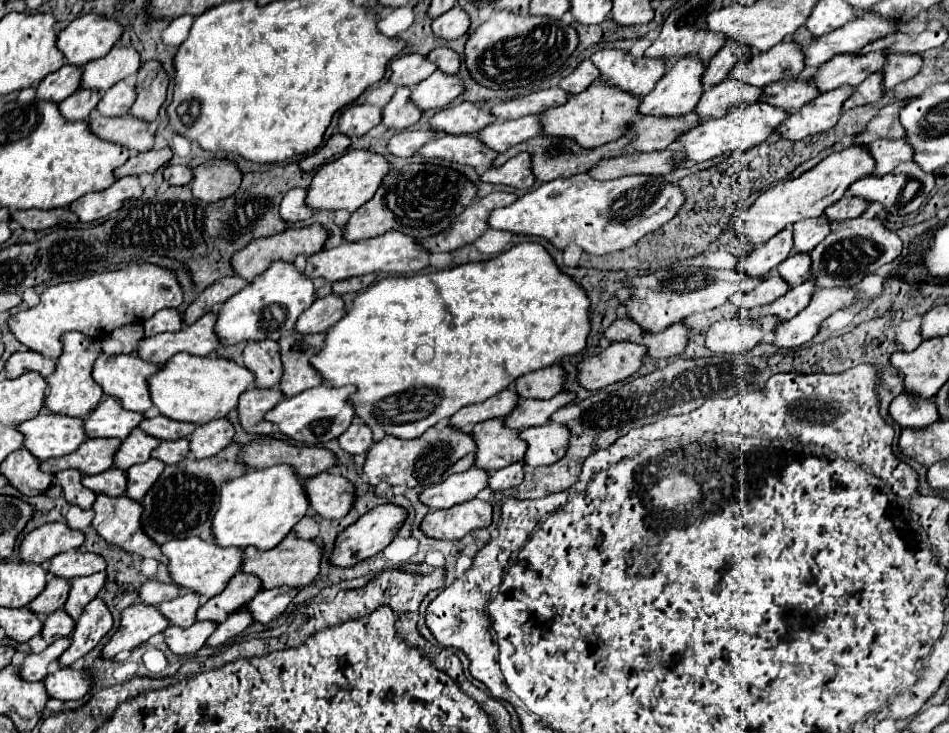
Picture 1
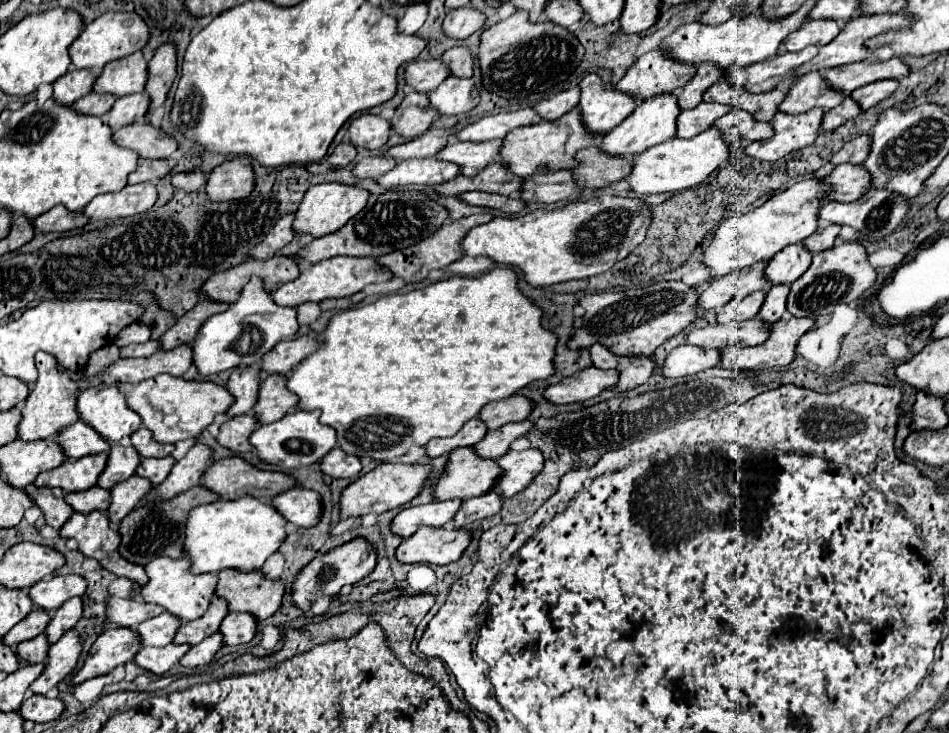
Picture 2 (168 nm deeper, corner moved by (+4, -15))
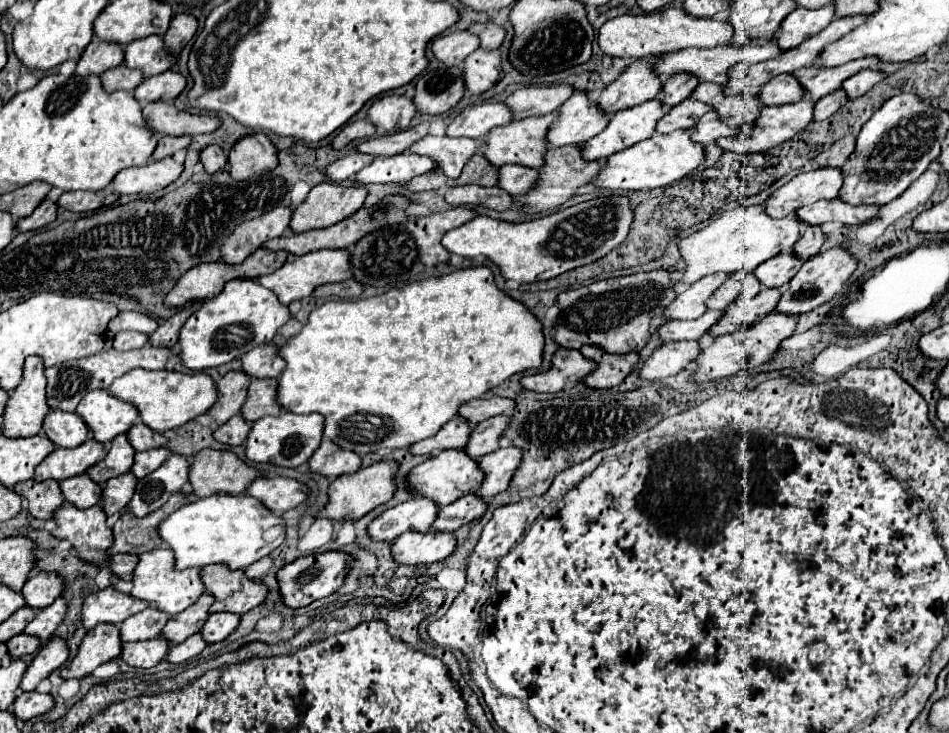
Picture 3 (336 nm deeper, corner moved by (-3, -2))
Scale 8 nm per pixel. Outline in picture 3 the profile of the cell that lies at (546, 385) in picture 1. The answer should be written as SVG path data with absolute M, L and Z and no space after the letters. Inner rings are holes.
M490 393L482 399L474 399L474 403L466 403L466 407L462 407L460 415L468 417L476 425L476 423L490 419L490 417L496 417L496 415L512 415L514 409L516 409L514 399L498 397L498 395Z

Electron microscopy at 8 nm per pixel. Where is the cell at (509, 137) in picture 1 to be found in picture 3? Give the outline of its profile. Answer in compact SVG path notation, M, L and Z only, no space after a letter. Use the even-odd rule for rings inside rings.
M428 135L426 139L420 139L414 143L414 147L408 153L418 153L436 159L438 167L452 179L456 179L464 165L470 161L470 157L476 153L478 147L484 145L484 139L466 139L466 137L434 137Z

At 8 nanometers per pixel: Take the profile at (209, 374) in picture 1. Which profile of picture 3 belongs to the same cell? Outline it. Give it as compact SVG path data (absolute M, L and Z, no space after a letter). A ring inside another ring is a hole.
M134 369L126 375L118 377L110 391L136 405L140 411L142 423L150 429L164 433L166 429L178 429L180 425L196 419L198 415L206 413L218 401L218 389L210 375L206 373L180 373L180 371L148 371L148 369Z

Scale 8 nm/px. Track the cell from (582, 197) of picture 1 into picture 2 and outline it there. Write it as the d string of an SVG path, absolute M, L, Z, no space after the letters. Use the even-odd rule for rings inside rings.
M601 194L587 202L571 202L563 210L535 210L521 218L493 218L467 232L461 248L467 256L487 256L523 274L529 286L545 288L557 282L589 278L607 272L645 240L649 210L639 198Z

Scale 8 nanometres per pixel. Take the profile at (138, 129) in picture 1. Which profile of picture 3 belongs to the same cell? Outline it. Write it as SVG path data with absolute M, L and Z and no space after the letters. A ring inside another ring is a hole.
M162 101L148 103L146 107L142 107L142 117L152 131L160 135L172 135L172 137L182 137L182 135L194 137L200 133L210 133L220 125L220 119L216 117L190 115Z

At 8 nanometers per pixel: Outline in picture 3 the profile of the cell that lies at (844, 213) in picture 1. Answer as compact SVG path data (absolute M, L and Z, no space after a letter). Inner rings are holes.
M808 225L806 231L802 233L802 237L798 239L798 243L794 245L792 251L794 251L800 259L806 261L806 259L810 259L812 255L820 253L824 241L826 241L826 235L824 235L822 227L820 227L820 225Z

